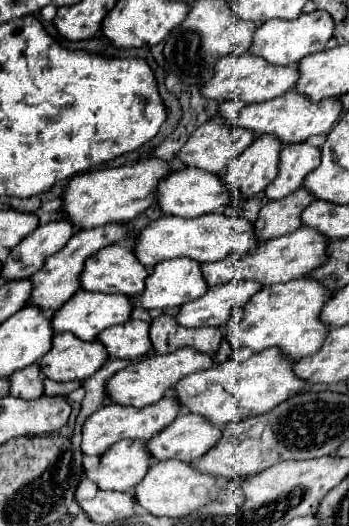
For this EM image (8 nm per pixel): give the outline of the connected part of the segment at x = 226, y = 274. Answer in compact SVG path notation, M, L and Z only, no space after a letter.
M299 228L291 234L257 244L255 248L249 250L249 254L245 254L239 260L235 260L235 256L229 254L227 258L217 262L205 262L201 264L201 274L207 286L217 286L219 282L227 282L227 280L253 280L261 286L283 284L293 278L303 278L305 270L313 270L313 266L317 266L317 258L321 258L321 250L325 250L327 244L329 242L325 242L325 238L321 238L321 234L317 234L315 230Z

